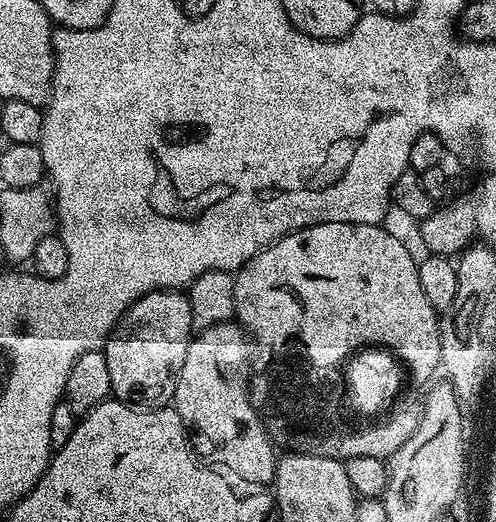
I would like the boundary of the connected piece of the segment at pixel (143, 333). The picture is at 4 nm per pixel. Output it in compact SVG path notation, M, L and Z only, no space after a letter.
M185 291L149 292L146 296L141 296L135 304L131 304L104 345L108 374L112 377L110 391L113 399L121 400L123 404L141 406L143 409L165 406L172 398L171 389L176 386L177 375L180 374L181 366L184 364L194 331L192 310Z

